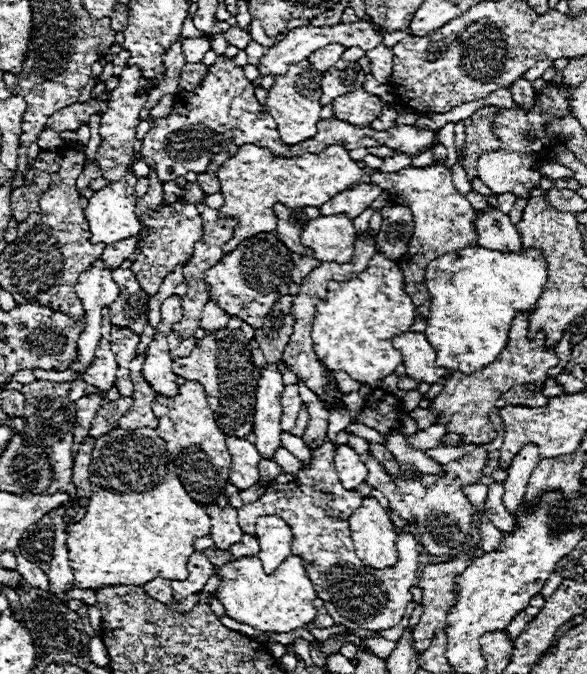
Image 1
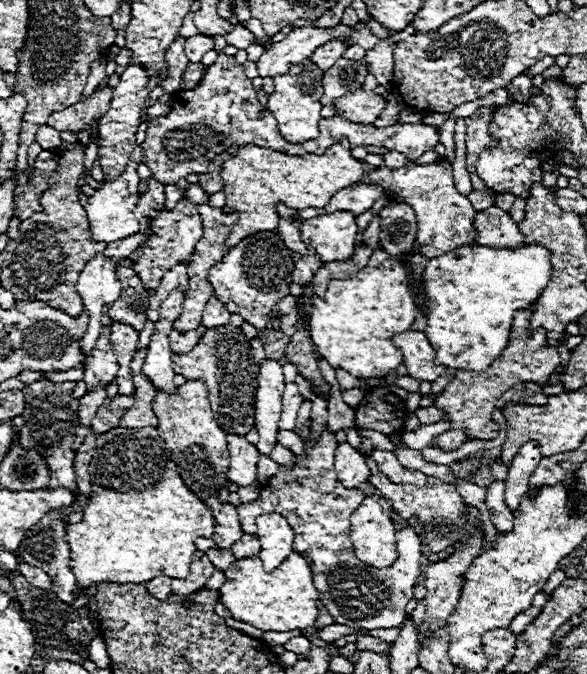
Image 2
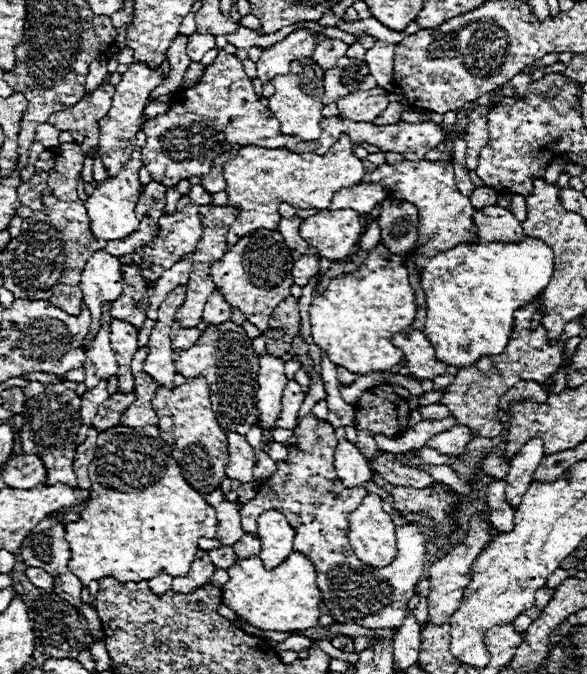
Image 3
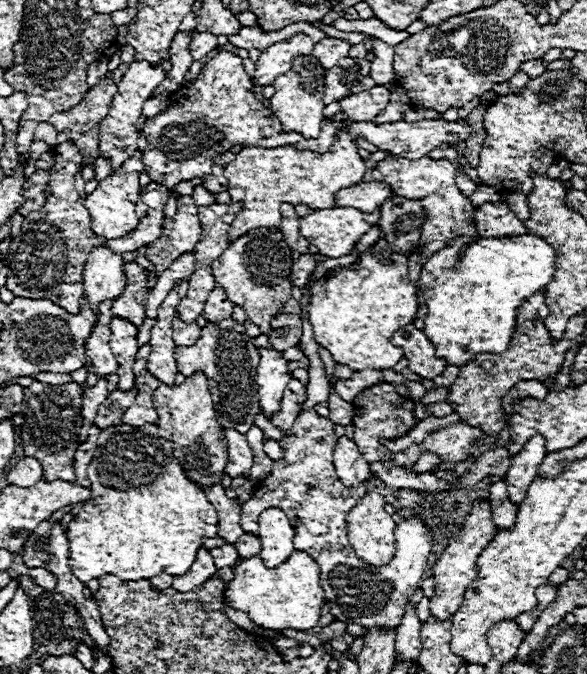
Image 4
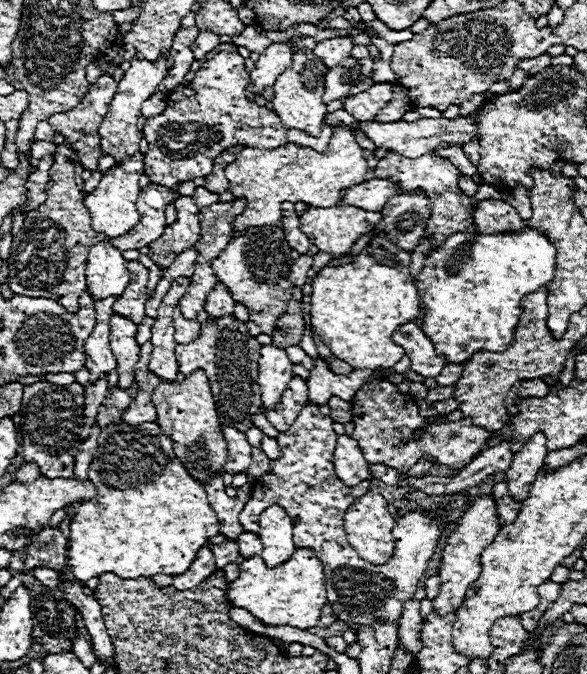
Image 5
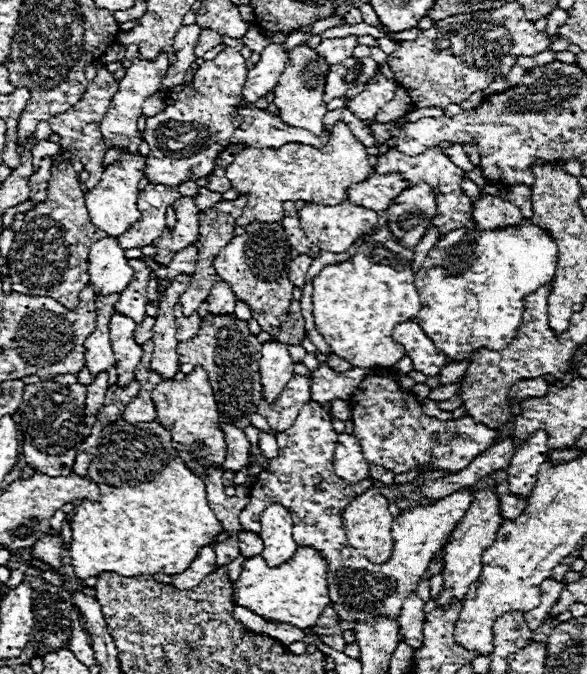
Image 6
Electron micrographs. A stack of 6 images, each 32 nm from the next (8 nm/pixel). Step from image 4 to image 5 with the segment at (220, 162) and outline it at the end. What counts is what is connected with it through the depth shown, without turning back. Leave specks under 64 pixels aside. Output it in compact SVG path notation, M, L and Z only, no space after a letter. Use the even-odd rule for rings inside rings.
M234 146L234 148L230 148L230 150L222 152L222 154L214 160L214 170L212 170L210 176L206 176L206 184L204 184L206 190L216 192L216 194L222 194L224 190L228 190L228 180L226 180L226 176L224 176L224 168L226 168L226 164L230 164L230 162L234 160L236 152L240 152L240 150L242 150L242 146Z

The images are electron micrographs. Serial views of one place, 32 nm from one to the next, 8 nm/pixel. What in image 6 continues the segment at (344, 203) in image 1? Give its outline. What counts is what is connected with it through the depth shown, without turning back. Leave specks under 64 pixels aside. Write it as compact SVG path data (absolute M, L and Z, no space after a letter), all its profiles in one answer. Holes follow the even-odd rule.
M396 174L372 176L372 178L364 180L362 184L350 186L346 202L350 200L350 204L362 206L362 208L368 208L374 212L382 212L382 210L386 210L386 206L390 206L390 200L404 190L404 186L406 184Z

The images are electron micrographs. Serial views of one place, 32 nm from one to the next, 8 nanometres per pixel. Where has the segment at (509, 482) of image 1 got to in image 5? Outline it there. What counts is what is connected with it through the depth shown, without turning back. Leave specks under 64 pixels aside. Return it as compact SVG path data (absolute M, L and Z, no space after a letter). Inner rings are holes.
M532 436L520 452L514 454L510 468L506 470L506 484L508 484L508 494L522 502L526 500L532 482L536 480L536 474L540 466L544 464L546 458L546 436Z

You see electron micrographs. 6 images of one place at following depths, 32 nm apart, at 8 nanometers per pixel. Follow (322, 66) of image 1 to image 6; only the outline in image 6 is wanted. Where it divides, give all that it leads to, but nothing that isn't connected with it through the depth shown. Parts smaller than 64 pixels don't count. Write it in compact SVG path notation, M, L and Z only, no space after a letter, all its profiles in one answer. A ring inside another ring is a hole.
M356 36L322 40L322 42L316 46L316 54L322 56L328 66L334 66L334 64L340 64L342 60L350 58L354 46L356 46Z

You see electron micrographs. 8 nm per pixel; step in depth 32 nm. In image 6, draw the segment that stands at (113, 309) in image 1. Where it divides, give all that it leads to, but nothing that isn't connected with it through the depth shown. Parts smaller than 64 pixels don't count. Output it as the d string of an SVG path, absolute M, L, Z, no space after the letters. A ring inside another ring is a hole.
M128 260L130 268L134 270L134 276L130 284L122 290L120 300L114 304L116 312L122 312L124 316L130 316L134 322L142 322L146 316L146 302L148 302L148 280L150 280L150 268L142 260Z

